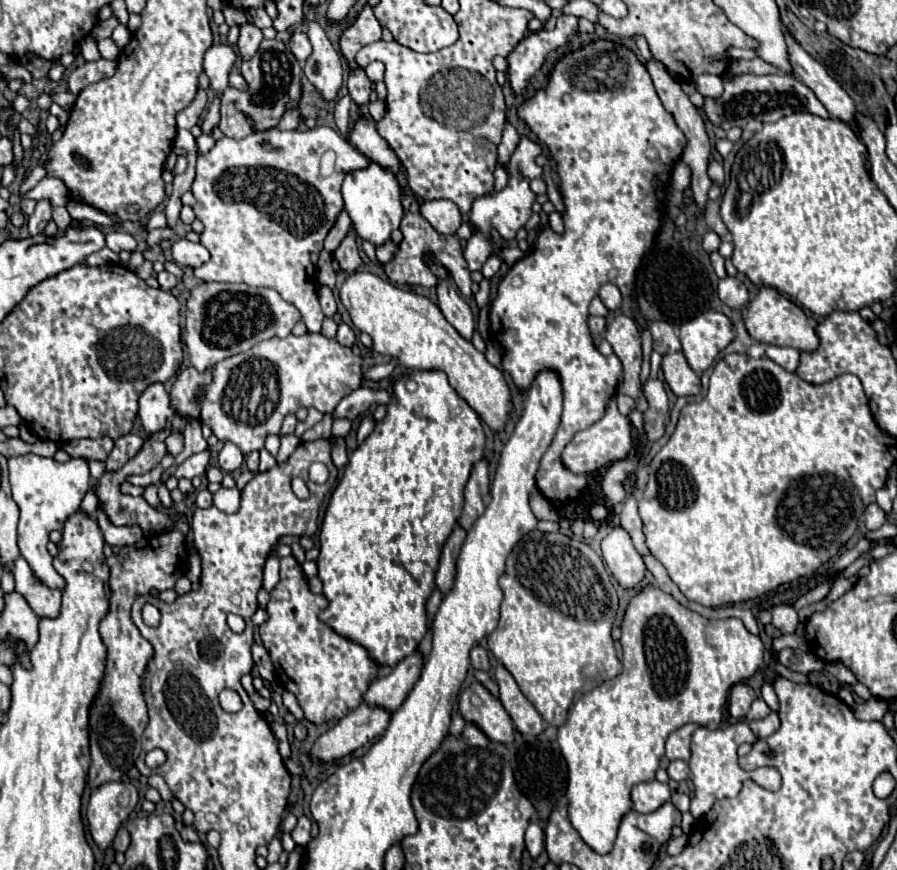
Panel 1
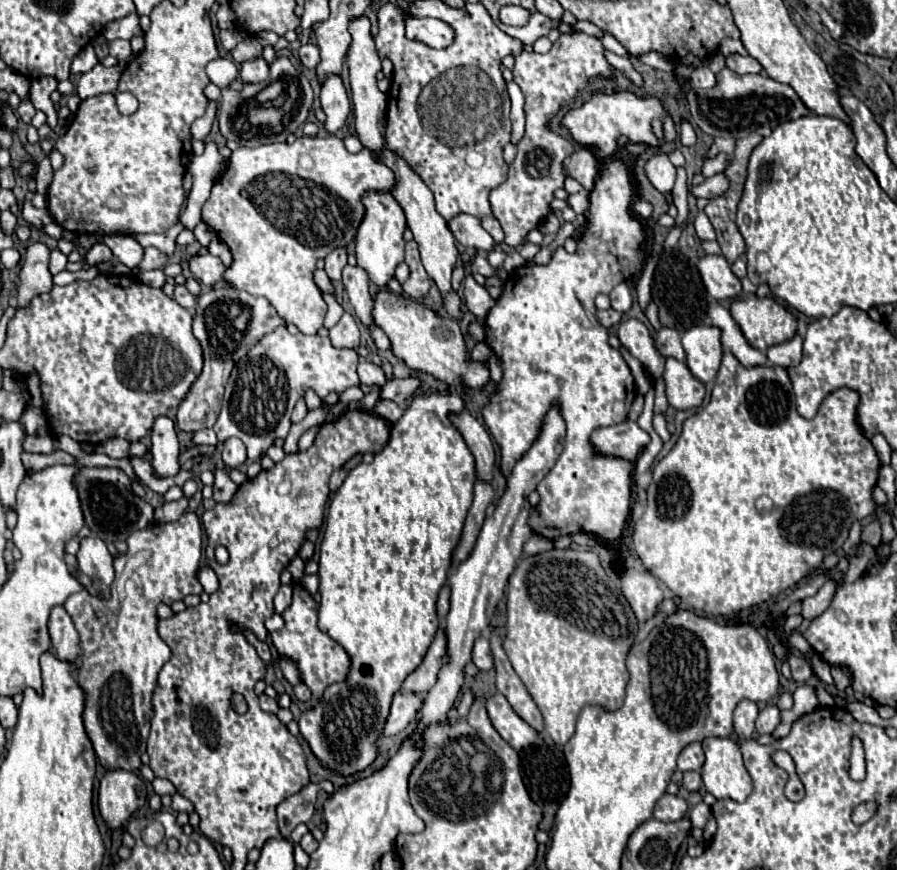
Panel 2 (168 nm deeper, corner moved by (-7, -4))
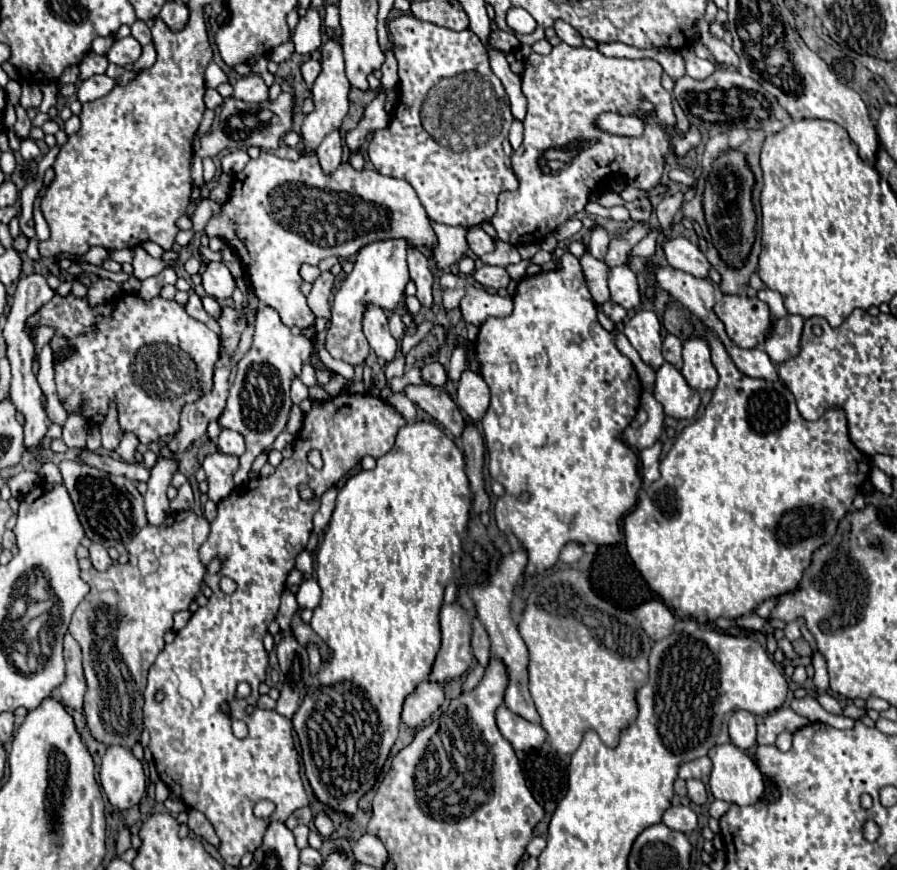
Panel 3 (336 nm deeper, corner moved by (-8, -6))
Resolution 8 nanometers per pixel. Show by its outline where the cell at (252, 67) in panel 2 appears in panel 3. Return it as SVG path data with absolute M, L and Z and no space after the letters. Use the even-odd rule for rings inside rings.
M249 73L245 77L239 77L239 81L235 83L235 99L243 99L243 101L251 101L251 103L261 103L269 97L269 87L265 85L265 81L255 75Z

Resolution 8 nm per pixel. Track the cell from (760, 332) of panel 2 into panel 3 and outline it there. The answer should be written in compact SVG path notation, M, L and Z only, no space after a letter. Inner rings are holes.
M719 295L715 313L725 323L727 335L741 349L753 349L773 331L769 305L757 297Z

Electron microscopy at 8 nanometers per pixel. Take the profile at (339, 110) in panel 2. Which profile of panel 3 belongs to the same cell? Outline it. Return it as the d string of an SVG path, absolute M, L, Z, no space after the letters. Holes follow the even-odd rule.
M333 129L317 147L317 157L319 157L323 171L329 173L341 163L341 151L343 151L341 133L339 133L339 129Z

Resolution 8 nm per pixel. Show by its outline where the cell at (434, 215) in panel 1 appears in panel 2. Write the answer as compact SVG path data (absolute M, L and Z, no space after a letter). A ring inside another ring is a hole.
M458 215L448 221L454 237L458 243L464 247L474 247L478 251L492 251L494 249L494 239L490 237L488 231L482 229L480 221L472 215Z

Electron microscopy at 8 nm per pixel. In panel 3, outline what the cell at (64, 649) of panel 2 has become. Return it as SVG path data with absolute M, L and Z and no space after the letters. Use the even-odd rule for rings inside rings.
M71 633L65 635L63 655L65 655L65 681L57 689L63 705L67 705L69 709L81 709L85 693L85 677L81 667L81 647L71 637Z

